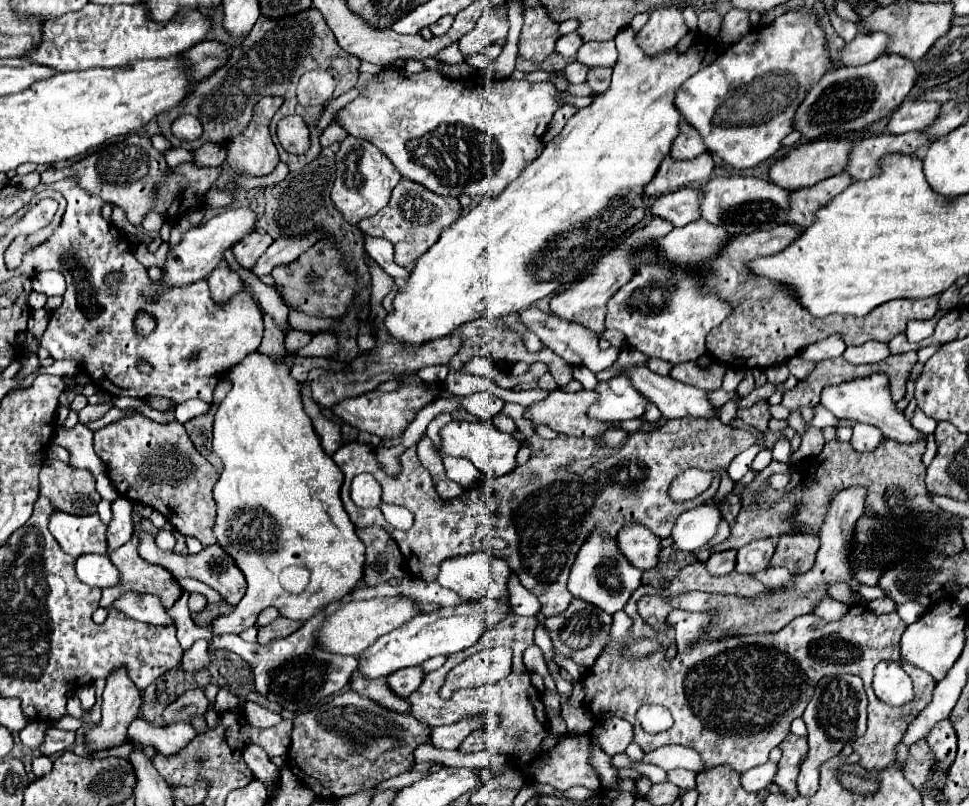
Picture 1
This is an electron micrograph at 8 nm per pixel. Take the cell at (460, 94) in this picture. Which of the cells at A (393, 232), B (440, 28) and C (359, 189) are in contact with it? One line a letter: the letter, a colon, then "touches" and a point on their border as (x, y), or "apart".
A: touches (429, 189)
B: apart
C: touches (380, 150)

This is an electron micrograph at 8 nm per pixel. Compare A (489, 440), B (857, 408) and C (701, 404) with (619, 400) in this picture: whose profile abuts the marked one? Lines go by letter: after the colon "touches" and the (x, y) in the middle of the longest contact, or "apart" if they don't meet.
A: apart
B: apart
C: touches (636, 386)

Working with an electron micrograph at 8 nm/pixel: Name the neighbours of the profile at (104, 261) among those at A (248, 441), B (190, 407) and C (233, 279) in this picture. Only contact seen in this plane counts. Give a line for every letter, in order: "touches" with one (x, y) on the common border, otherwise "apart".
A: touches (239, 362)
B: touches (193, 398)
C: touches (212, 298)

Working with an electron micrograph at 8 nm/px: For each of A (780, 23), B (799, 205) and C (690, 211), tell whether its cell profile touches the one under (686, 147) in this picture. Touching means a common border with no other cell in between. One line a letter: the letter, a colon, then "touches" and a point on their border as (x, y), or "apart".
A: touches (698, 132)
B: apart
C: apart

